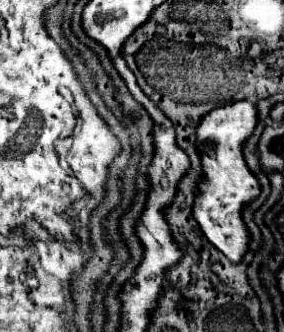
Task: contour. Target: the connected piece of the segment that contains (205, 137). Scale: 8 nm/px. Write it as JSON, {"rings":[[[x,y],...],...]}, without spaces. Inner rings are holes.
{"rings":[[[235,102],[235,104],[227,104],[227,106],[221,106],[221,108],[215,108],[211,112],[207,112],[197,128],[195,128],[195,148],[199,152],[199,158],[201,158],[201,172],[203,172],[203,178],[197,182],[197,194],[195,194],[195,200],[193,200],[193,206],[191,206],[191,216],[193,220],[197,222],[197,226],[201,228],[201,232],[205,234],[205,238],[217,248],[221,250],[231,262],[239,262],[241,256],[245,254],[245,248],[247,248],[247,242],[249,242],[249,234],[247,234],[247,228],[243,226],[243,220],[241,220],[241,208],[251,202],[253,198],[259,196],[259,184],[257,184],[257,178],[249,172],[243,156],[241,156],[241,144],[249,138],[249,134],[253,132],[257,124],[257,110],[253,104],[249,102]]]}

